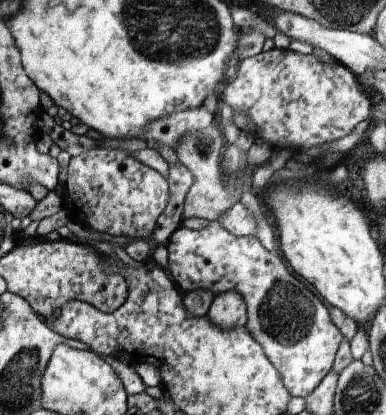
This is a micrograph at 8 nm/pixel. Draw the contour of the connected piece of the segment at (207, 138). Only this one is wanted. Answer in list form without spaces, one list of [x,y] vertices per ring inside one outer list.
[[[211,123],[198,130],[189,130],[176,145],[175,152],[179,161],[194,175],[194,182],[185,196],[183,220],[205,218],[210,223],[237,203],[235,194],[230,196],[219,178],[221,175],[221,167],[219,167],[221,149],[223,149],[223,145],[228,144],[224,132],[220,128],[220,125]]]

